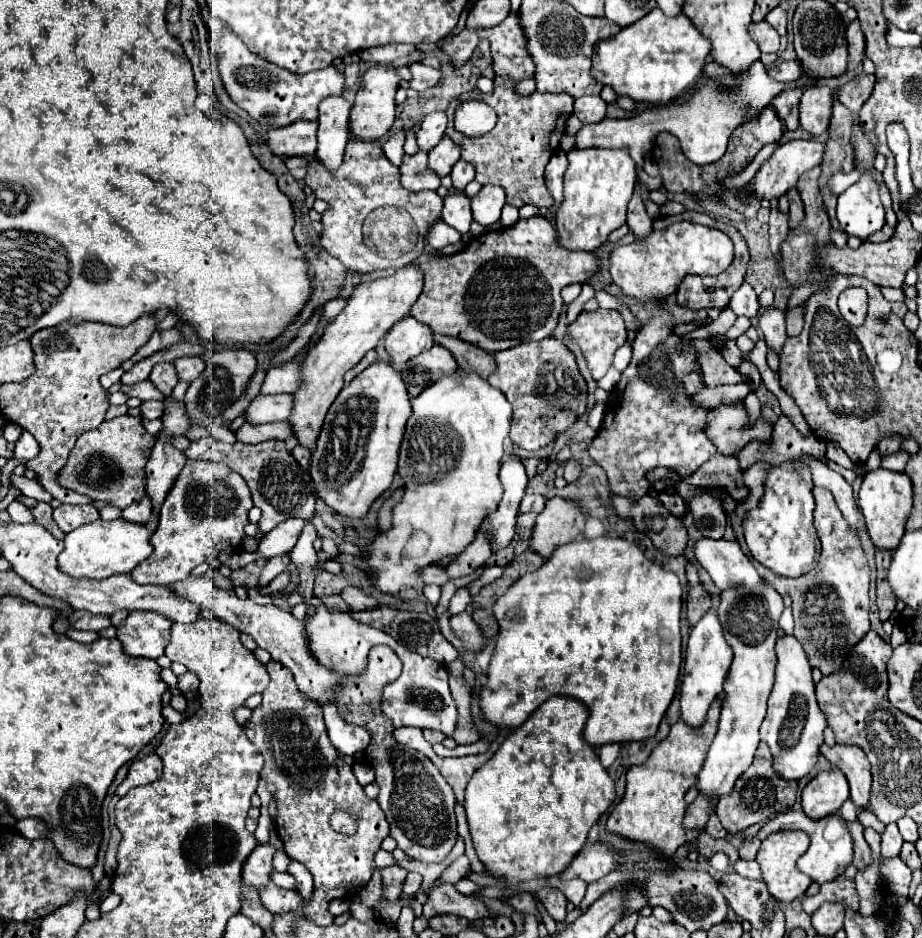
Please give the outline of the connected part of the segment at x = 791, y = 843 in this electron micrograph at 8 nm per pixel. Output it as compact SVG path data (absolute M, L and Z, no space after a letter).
M782 831L782 833L770 833L770 837L766 837L766 841L762 841L762 847L756 855L756 861L760 863L760 869L762 869L762 877L764 877L764 883L768 885L768 891L784 901L784 903L790 903L798 897L802 897L808 889L808 885L812 883L810 877L806 877L804 873L798 871L796 867L796 861L798 857L808 849L808 835L804 831Z

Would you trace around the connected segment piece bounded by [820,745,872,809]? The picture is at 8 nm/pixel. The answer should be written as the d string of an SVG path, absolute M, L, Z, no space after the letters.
M822 745L820 753L846 775L850 783L850 799L856 803L856 807L868 809L872 775L866 755L858 747L844 747L844 745L834 745L834 747Z

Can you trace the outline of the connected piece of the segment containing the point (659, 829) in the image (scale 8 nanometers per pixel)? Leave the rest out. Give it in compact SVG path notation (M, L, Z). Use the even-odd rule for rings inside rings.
M714 701L708 711L708 721L700 729L688 729L686 725L682 725L682 721L674 723L668 737L652 749L648 761L626 771L626 791L622 801L610 813L606 821L606 831L648 845L656 849L658 857L662 859L672 859L680 845L696 839L696 831L686 831L682 827L682 819L686 813L684 795L696 783L698 769L706 759L706 749L710 747L710 741L718 731L718 721L720 701Z

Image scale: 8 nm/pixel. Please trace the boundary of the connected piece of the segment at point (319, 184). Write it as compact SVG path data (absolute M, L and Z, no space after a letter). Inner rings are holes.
M350 139L346 145L344 161L334 175L328 173L318 163L318 159L314 159L308 165L308 175L304 181L318 199L324 199L330 203L330 209L322 215L322 225L324 225L324 235L320 239L322 247L330 255L340 259L350 271L358 271L358 273L372 273L372 271L386 271L386 269L396 271L412 263L422 253L430 225L434 225L434 221L440 221L440 215L442 215L444 199L438 197L434 191L420 191L420 193L406 191L400 185L398 167L386 159L386 155L382 153L382 147L378 147L376 143ZM378 205L398 205L398 207L406 205L406 211L414 217L420 231L418 249L414 249L414 253L406 253L406 257L382 257L378 253L370 253L370 249L362 245L362 221L366 219L366 213L368 215L370 209L378 209Z

